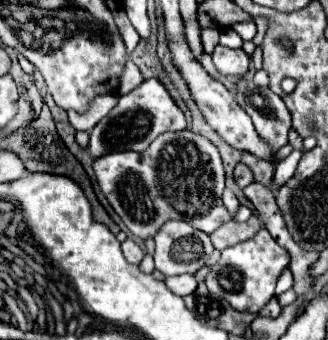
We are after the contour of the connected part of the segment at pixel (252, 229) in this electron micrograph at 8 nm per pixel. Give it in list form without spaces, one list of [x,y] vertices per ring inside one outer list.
[[[252,215],[246,222],[240,223],[236,220],[228,220],[224,222],[214,234],[210,234],[212,246],[216,250],[224,250],[232,244],[244,242],[248,238],[255,236],[261,229],[262,223],[258,216]]]

